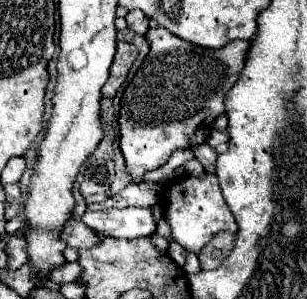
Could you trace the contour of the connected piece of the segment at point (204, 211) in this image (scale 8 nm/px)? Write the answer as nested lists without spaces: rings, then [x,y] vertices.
[[[205,174],[201,178],[179,178],[175,182],[171,182],[171,186],[167,188],[167,218],[171,224],[171,236],[175,238],[175,242],[179,242],[181,246],[185,246],[191,252],[199,252],[217,232],[227,230],[231,234],[237,232],[237,224],[235,218],[227,206],[227,202],[223,200],[221,194],[221,186],[217,176]]]

